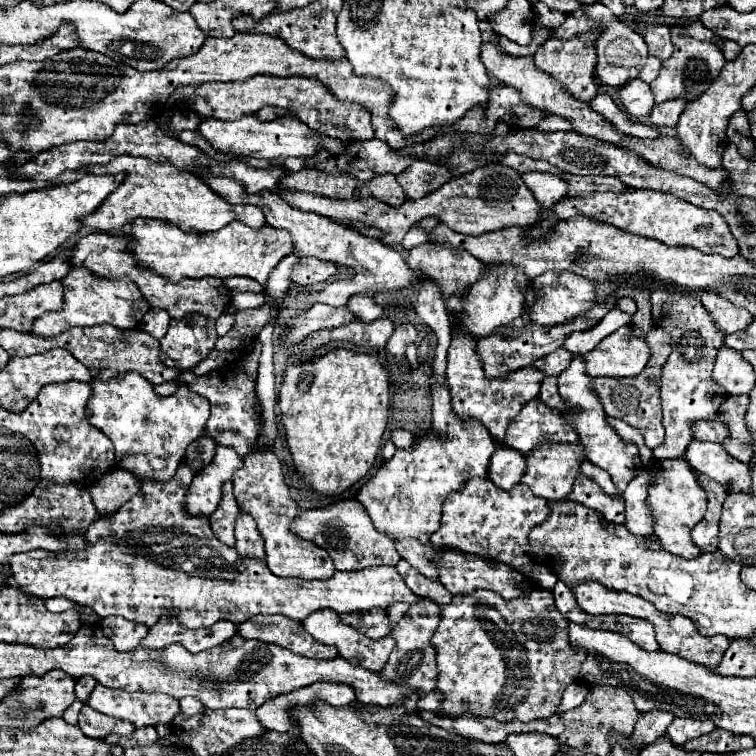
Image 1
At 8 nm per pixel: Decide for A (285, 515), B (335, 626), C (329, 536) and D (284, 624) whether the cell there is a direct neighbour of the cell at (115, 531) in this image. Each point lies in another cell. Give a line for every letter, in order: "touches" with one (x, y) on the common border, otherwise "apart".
A: touches (296, 577)
B: touches (321, 609)
C: touches (365, 567)
D: touches (270, 613)

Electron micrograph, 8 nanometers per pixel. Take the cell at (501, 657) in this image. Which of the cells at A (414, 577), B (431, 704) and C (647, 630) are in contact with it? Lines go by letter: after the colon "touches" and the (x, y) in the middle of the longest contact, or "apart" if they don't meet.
A: touches (448, 603)
B: touches (440, 700)
C: touches (566, 619)

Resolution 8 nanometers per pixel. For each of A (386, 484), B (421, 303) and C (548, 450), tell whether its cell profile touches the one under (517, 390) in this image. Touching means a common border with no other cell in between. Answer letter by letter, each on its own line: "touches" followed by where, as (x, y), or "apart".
A: touches (469, 419)
B: touches (446, 359)
C: apart

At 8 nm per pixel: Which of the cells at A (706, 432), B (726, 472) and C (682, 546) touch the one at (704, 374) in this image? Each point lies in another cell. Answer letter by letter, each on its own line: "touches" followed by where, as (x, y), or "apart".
A: touches (698, 420)
B: touches (686, 446)
C: touches (669, 458)

